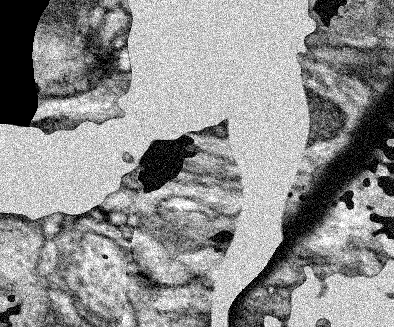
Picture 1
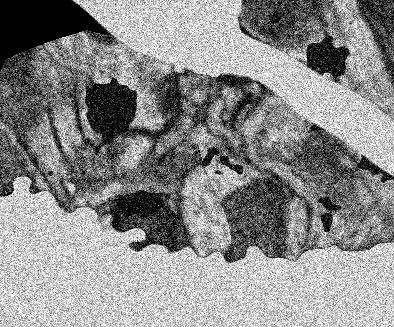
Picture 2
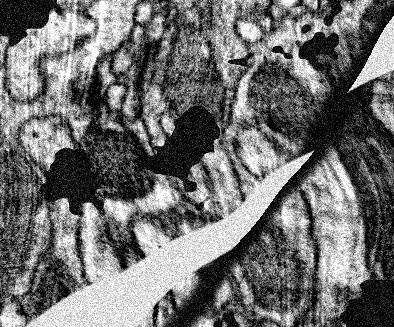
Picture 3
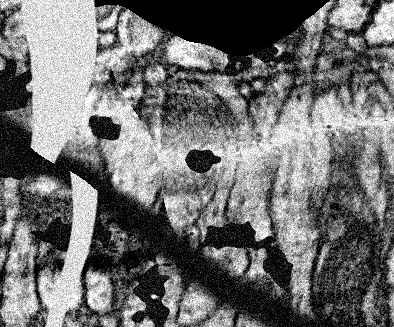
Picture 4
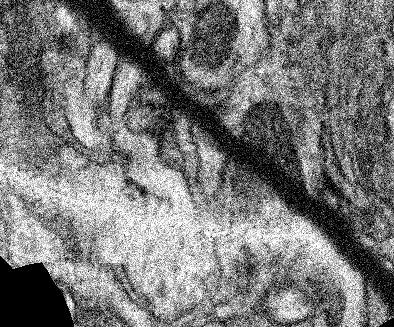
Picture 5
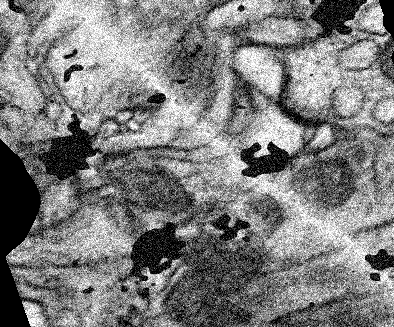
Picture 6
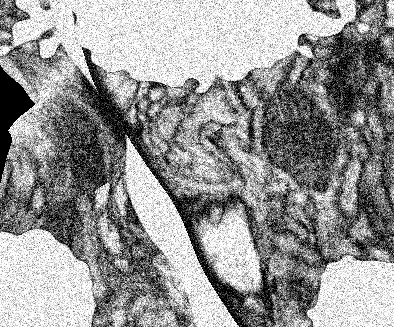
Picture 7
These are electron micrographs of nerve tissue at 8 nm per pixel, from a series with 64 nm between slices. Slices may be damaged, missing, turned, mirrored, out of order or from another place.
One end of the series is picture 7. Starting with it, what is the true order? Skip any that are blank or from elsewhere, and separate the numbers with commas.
7, 1, 5, 6, 3, 2, 4

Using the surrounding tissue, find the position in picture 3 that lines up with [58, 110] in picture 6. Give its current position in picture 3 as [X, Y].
[91, 3]

